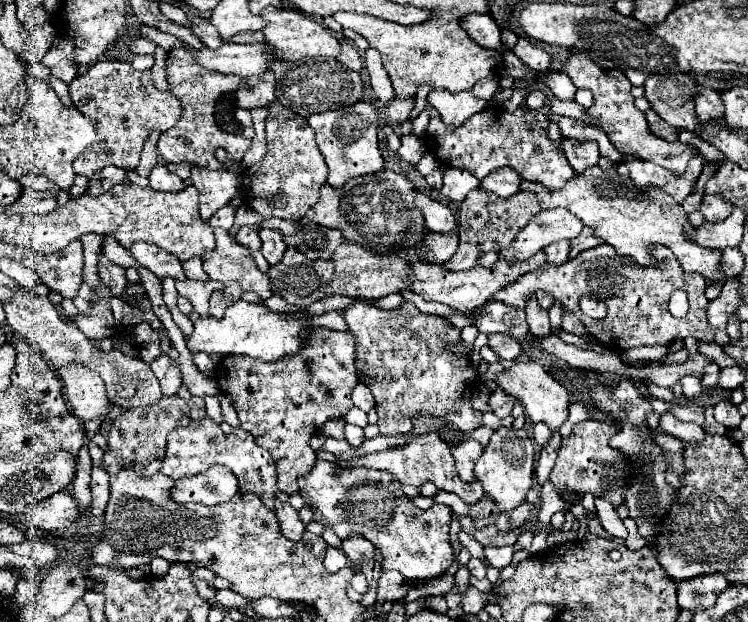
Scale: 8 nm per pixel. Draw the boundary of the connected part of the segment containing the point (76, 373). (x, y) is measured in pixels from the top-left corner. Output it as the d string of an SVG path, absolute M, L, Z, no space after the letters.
M72 361L70 365L58 369L58 375L64 383L70 409L78 419L90 421L104 419L108 415L110 403L98 373L80 365L78 361Z

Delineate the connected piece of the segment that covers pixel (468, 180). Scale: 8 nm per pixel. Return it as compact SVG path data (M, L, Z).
M440 167L440 171L444 173L444 185L442 185L442 195L448 197L454 203L464 201L464 197L468 195L468 191L480 187L480 179L474 177L472 173L468 173L466 169L456 169L456 167Z

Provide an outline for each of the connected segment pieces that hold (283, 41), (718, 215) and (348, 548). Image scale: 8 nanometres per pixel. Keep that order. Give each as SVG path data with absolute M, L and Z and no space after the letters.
M276 7L264 9L262 15L268 21L268 25L262 29L262 33L266 37L266 45L272 45L276 49L276 55L286 61L298 61L298 59L318 57L318 55L336 57L340 53L338 39L334 37L334 33L328 31L326 27L322 27L310 15L304 15L294 9L276 9Z
M708 195L702 199L700 211L706 217L706 221L716 223L716 221L724 221L730 215L732 203L726 201L722 195Z
M352 535L350 539L344 539L342 541L342 551L344 551L344 555L354 563L354 565L358 565L364 557L374 557L374 553L376 553L376 547L370 543L370 541L366 541L364 537L360 537L360 535Z

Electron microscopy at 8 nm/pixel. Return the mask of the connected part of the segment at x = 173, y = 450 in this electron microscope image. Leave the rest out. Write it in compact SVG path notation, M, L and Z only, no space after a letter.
M210 417L192 421L188 427L178 427L168 435L166 457L162 459L162 473L170 479L180 479L182 475L198 475L204 473L212 465L228 467L236 479L240 491L256 493L272 511L276 503L276 469L272 465L272 457L266 449L260 449L254 443L254 437L240 427L234 427L232 433L224 435L220 425Z

